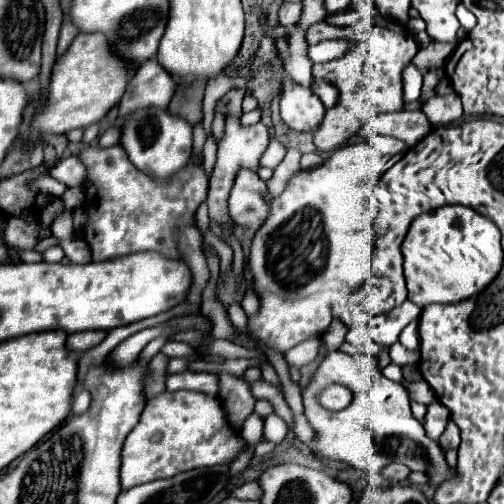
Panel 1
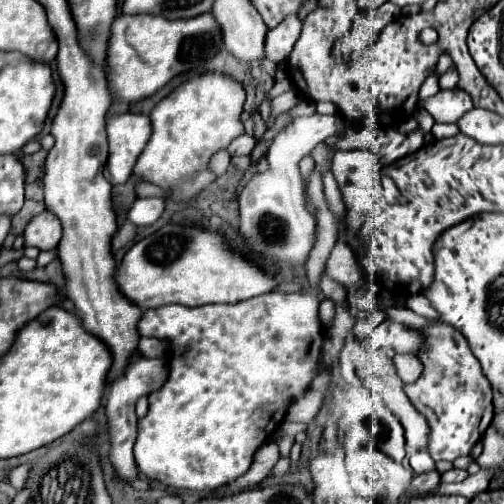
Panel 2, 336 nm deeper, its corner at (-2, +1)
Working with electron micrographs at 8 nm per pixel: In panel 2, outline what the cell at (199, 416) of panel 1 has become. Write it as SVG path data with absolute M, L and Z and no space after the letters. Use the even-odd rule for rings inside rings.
M272 291L248 301L240 301L236 305L202 305L202 307L184 307L184 305L162 305L156 309L146 309L138 323L140 337L158 337L168 341L170 345L170 361L168 361L168 379L166 383L148 395L148 413L138 421L138 439L134 445L134 459L138 469L152 481L158 481L172 489L192 489L192 491L214 491L220 485L226 485L240 475L244 475L250 465L256 449L270 439L276 427L282 423L288 407L308 389L312 379L320 373L320 353L324 345L324 329L318 319L318 297L314 293L280 293Z

